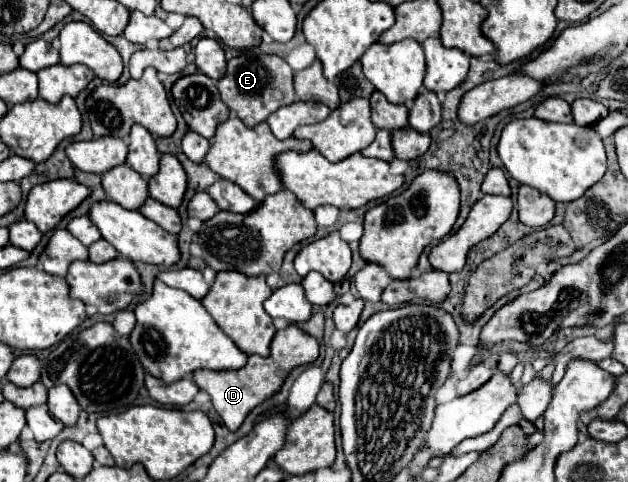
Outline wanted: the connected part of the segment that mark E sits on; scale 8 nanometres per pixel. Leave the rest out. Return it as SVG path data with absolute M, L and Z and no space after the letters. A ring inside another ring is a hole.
M241 52L239 56L231 58L227 62L225 76L217 80L217 90L221 94L221 100L225 100L227 108L235 112L243 120L245 126L255 126L259 122L265 122L269 114L273 114L279 106L295 102L293 70L283 58L275 54ZM275 90L281 92L281 98L275 96Z

